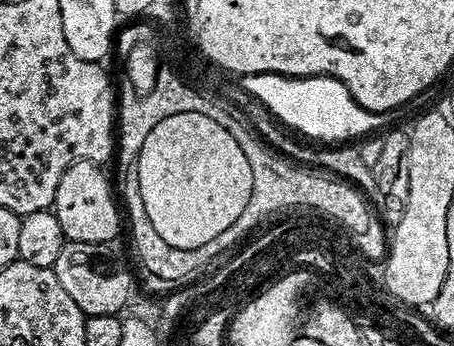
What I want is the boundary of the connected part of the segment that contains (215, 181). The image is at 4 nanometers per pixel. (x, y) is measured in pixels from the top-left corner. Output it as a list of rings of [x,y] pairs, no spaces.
[[[181,112],[149,132],[137,159],[141,198],[157,233],[174,248],[195,249],[229,228],[253,192],[253,172],[241,144],[209,116]]]

